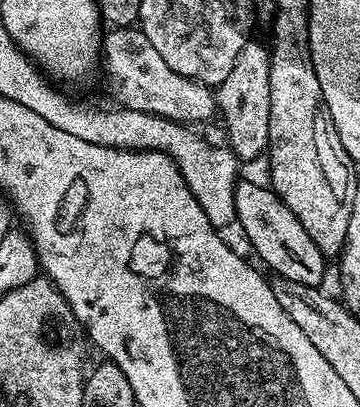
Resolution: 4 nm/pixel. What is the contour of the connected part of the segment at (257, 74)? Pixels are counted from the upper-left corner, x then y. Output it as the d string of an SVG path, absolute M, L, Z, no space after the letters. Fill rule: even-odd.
M248 40L245 48L237 52L237 60L233 60L233 69L229 71L227 79L217 87L217 114L223 117L223 126L227 129L226 145L239 159L240 163L247 164L254 158L263 158L269 144L269 68L271 67L271 55L268 47L256 40Z

